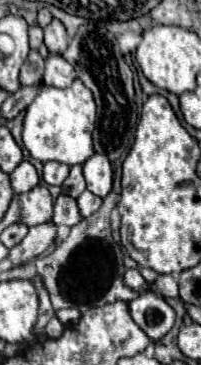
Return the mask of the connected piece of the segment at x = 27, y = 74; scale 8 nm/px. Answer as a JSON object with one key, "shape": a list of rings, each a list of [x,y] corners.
{"shape":[[[31,49],[29,57],[23,63],[21,73],[19,73],[21,85],[35,85],[35,83],[39,83],[41,77],[43,77],[43,65],[45,65],[45,59],[39,55],[39,51]]]}

